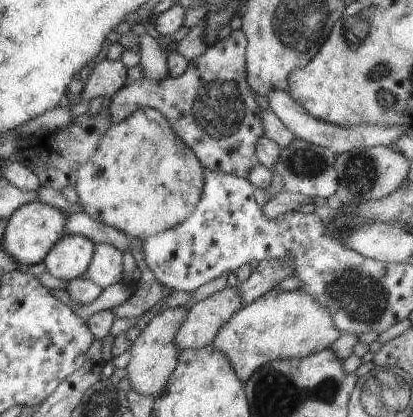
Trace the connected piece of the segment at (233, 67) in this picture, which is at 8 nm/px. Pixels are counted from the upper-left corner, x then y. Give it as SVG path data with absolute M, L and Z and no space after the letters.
M241 29L232 30L227 37L216 39L204 53L187 60L184 73L178 77L168 75L161 81L143 77L128 82L110 97L111 123L128 118L138 108L157 109L193 150L203 168L246 178L260 164L256 147L264 135L260 107L254 103L252 88L246 83L246 44Z

